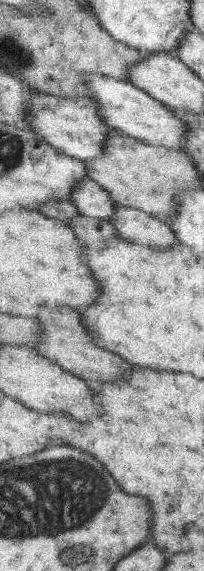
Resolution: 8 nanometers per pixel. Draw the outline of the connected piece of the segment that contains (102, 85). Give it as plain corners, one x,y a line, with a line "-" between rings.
86,74
84,77
91,89
90,98
93,98
100,108
104,121
118,133
165,148
183,150
183,146
186,146
188,134
186,120
183,120
172,107
154,99
131,81
122,81
101,74

